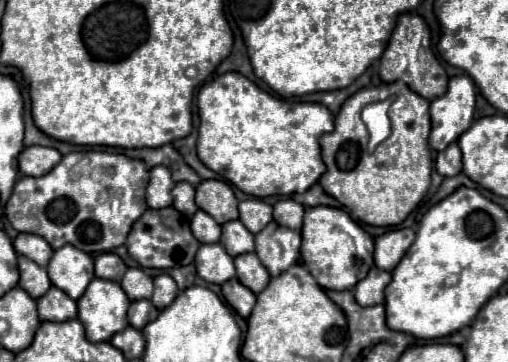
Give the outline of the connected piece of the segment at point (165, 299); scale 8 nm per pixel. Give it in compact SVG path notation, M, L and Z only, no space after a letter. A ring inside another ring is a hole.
M159 274L155 278L155 292L151 296L151 302L157 310L163 310L165 306L169 306L177 294L179 294L179 288L169 274Z

